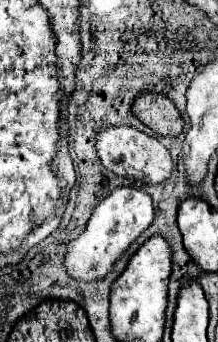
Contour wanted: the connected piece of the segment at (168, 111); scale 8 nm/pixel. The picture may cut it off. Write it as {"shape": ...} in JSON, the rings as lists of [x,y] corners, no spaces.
{"shape":[[[142,93],[134,101],[134,115],[156,135],[174,137],[174,103],[160,93]]]}

